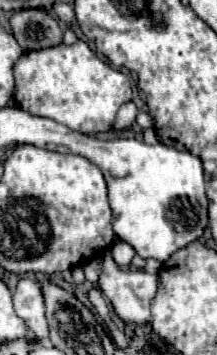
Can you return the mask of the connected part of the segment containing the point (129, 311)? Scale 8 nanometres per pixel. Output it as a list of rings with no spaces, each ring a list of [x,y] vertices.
[[[105,252],[105,256],[101,254],[99,262],[101,262],[101,274],[99,274],[99,282],[97,284],[99,284],[101,292],[111,300],[117,316],[123,322],[133,322],[133,324],[145,324],[145,322],[149,322],[151,320],[149,308],[151,308],[153,298],[157,296],[159,276],[147,274],[145,270],[121,270],[115,264],[111,252]]]

